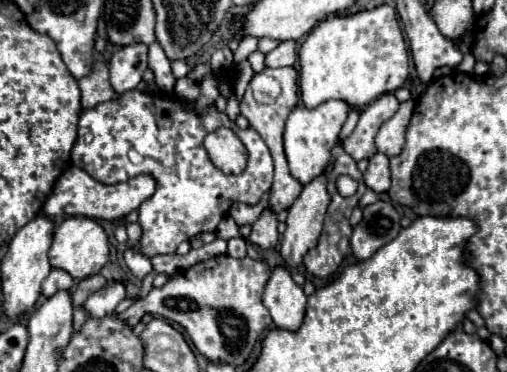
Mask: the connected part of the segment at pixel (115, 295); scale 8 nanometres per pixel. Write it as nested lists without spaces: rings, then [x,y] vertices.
[[[108,281],[104,289],[92,293],[84,307],[90,313],[90,317],[104,317],[116,309],[116,305],[126,297],[126,287],[122,281]]]

